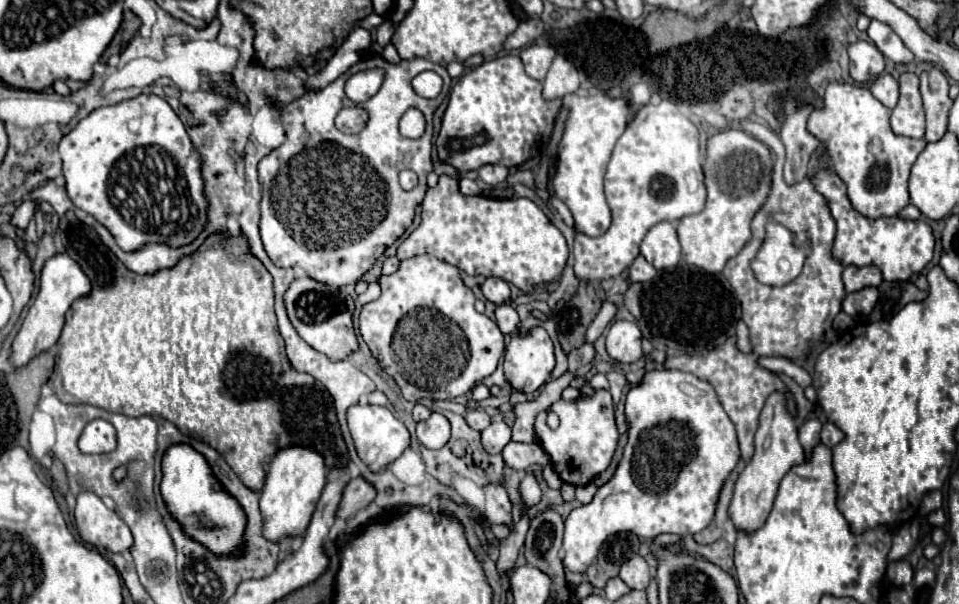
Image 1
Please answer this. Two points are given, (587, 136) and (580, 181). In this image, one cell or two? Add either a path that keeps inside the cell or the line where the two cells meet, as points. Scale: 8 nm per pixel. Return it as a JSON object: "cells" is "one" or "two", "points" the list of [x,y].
{"cells":"one","points":[[573,148],[577,172]]}

